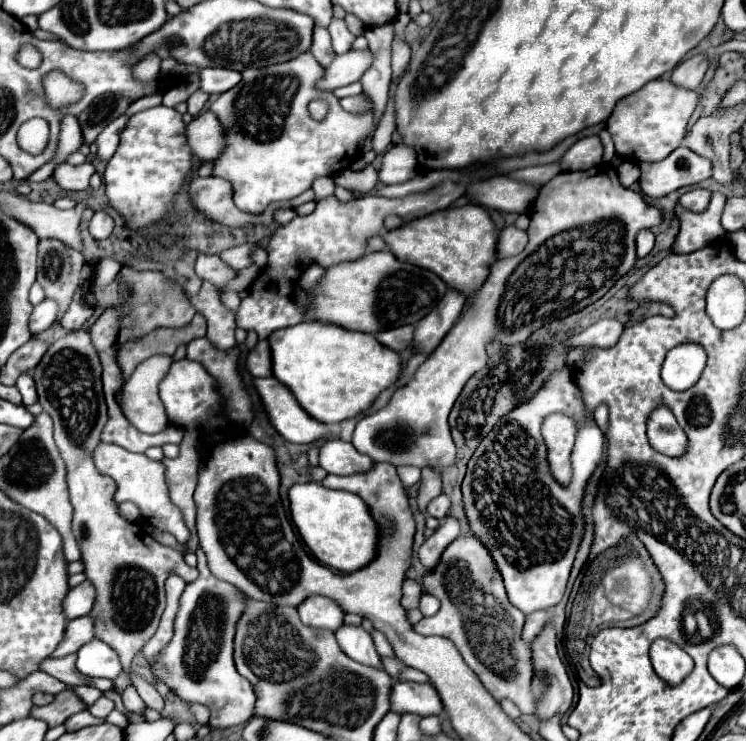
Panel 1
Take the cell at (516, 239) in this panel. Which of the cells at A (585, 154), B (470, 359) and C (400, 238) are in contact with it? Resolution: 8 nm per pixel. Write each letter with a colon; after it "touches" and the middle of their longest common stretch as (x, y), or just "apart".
A: apart
B: touches (520, 251)
C: touches (495, 245)

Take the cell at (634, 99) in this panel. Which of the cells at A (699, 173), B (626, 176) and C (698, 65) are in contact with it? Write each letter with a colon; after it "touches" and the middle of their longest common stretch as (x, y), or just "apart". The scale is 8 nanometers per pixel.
A: touches (663, 158)
B: touches (631, 160)
C: touches (680, 87)

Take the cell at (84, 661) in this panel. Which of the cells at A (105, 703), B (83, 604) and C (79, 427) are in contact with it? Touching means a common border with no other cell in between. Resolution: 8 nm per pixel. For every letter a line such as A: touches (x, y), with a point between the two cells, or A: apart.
A: apart
B: apart
C: touches (113, 649)

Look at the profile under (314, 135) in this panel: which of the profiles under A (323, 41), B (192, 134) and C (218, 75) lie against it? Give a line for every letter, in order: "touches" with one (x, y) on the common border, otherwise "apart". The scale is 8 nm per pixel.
A: touches (317, 60)
B: touches (223, 129)
C: touches (233, 86)

